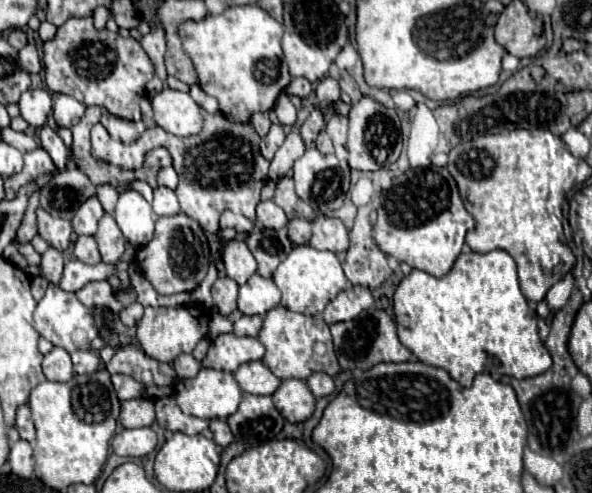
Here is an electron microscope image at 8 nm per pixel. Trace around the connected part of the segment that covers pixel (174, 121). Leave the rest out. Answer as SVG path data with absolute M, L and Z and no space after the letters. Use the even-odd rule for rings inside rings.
M163 88L151 98L151 106L155 112L155 122L169 134L191 136L203 128L201 108L185 92Z

